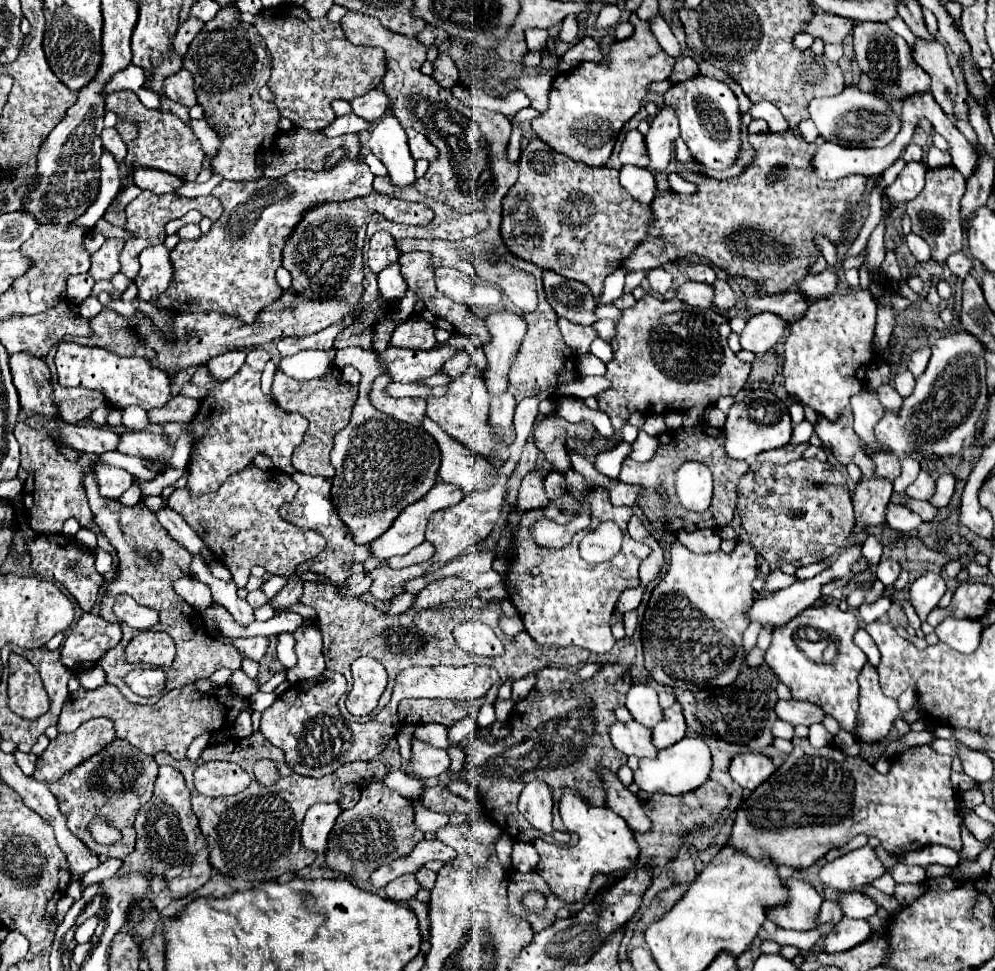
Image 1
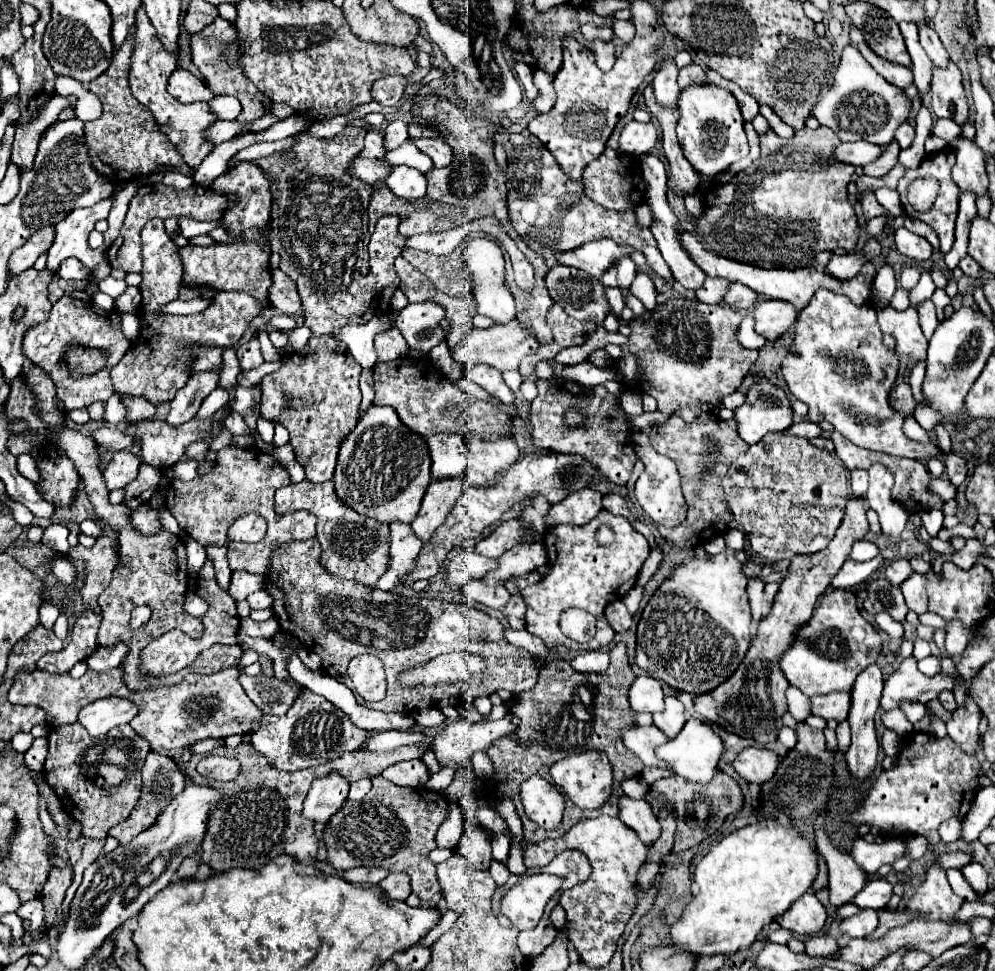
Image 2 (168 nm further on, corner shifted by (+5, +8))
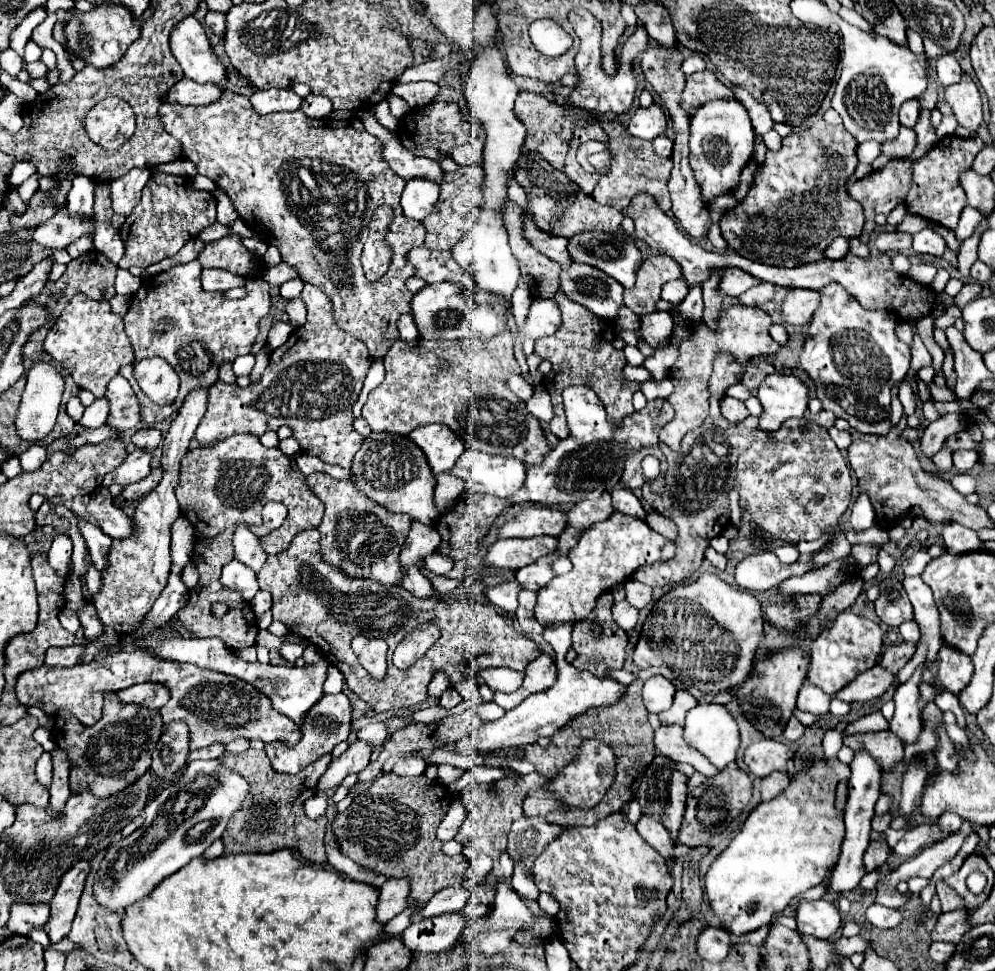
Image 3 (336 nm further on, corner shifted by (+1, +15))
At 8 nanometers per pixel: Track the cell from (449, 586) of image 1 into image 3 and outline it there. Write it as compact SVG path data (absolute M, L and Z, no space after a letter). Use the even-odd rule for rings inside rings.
M528 537L528 539L500 539L496 541L484 555L488 565L496 565L500 569L520 569L536 559L552 553L558 547L556 537Z

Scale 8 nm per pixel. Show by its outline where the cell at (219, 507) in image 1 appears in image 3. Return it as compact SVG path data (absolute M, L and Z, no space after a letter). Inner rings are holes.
M244 433L244 435L232 435L224 441L218 441L214 445L204 445L198 449L192 449L186 453L186 457L182 459L182 469L180 469L180 483L176 487L176 497L182 509L182 515L194 525L194 529L202 531L202 535L206 537L214 537L218 533L222 533L226 527L230 527L232 523L252 523L258 525L260 523L260 511L268 501L278 501L282 505L288 507L288 529L282 531L280 529L280 551L272 551L272 553L282 553L284 549L288 549L290 541L294 535L298 535L300 531L306 529L316 529L322 523L322 513L324 513L324 505L322 501L310 493L310 489L306 489L306 477L302 475L302 471L296 467L292 467L292 459L286 457L280 449L266 449L260 439L252 433Z

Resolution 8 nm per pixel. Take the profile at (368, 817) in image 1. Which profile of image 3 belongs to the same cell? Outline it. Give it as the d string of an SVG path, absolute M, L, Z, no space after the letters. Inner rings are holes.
M386 773L366 793L354 797L346 813L338 813L332 829L340 851L354 863L388 879L408 879L408 909L416 909L412 915L418 915L434 893L444 887L462 885L468 867L464 855L444 855L440 851L442 843L436 839L436 827L448 813L450 801L452 795L440 781L432 781L426 775L400 777Z

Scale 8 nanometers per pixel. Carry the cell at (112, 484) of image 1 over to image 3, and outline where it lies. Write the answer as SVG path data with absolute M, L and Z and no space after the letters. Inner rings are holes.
M136 449L132 451L126 461L112 471L114 483L126 487L132 483L138 483L142 479L146 479L150 475L150 463L152 463L152 453L144 451L144 449Z

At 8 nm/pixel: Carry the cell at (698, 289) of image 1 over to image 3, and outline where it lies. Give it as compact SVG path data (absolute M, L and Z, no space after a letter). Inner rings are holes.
M730 267L722 273L722 281L720 281L720 291L730 295L730 297L738 297L742 295L746 289L758 285L762 281L758 281L756 277L750 277L750 273L738 269L738 267Z

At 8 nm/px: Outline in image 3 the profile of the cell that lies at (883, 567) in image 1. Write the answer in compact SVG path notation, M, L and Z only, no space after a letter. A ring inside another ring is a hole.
M916 551L910 559L904 559L902 571L906 577L910 575L922 575L922 571L926 569L926 565L932 561L932 557L926 551Z

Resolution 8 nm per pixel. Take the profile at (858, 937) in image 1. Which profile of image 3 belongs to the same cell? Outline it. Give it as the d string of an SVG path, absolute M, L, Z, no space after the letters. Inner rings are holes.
M874 903L866 909L866 919L878 929L894 929L902 923L902 913L896 909Z

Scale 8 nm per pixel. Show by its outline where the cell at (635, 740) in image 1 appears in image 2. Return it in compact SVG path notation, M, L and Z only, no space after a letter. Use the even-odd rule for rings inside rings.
M626 726L622 728L622 742L644 762L644 766L664 766L656 760L654 748L668 742L668 738L656 726Z

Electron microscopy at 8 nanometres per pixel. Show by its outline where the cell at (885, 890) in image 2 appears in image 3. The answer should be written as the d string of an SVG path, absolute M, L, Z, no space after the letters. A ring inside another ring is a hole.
M964 821L964 825L960 827L960 831L956 831L952 837L948 837L946 841L934 843L930 847L924 847L918 855L906 859L898 869L894 869L892 873L888 873L884 877L882 883L896 887L898 881L908 881L910 877L926 877L932 879L934 871L938 867L942 867L944 863L948 863L960 849L960 845L964 843L964 839L972 833L972 825L970 821Z

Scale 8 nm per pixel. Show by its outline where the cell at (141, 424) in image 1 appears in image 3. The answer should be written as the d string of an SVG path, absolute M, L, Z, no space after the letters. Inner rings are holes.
M96 399L94 405L90 405L82 419L80 419L80 425L82 427L88 427L88 429L98 429L106 423L106 417L108 417L108 401L106 399Z

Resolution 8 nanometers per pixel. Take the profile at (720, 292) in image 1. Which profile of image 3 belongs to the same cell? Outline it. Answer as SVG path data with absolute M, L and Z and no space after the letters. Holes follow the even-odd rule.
M760 283L760 285L748 289L746 293L742 293L738 299L740 299L740 305L754 307L754 305L762 305L762 303L770 301L772 297L774 297L774 285L770 285L770 283Z

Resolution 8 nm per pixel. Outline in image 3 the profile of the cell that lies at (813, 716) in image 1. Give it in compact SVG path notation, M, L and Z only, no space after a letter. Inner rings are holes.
M876 665L860 673L850 685L846 685L840 693L836 693L836 697L846 703L876 699L894 683L894 677L896 677L894 673L886 673L880 665Z

